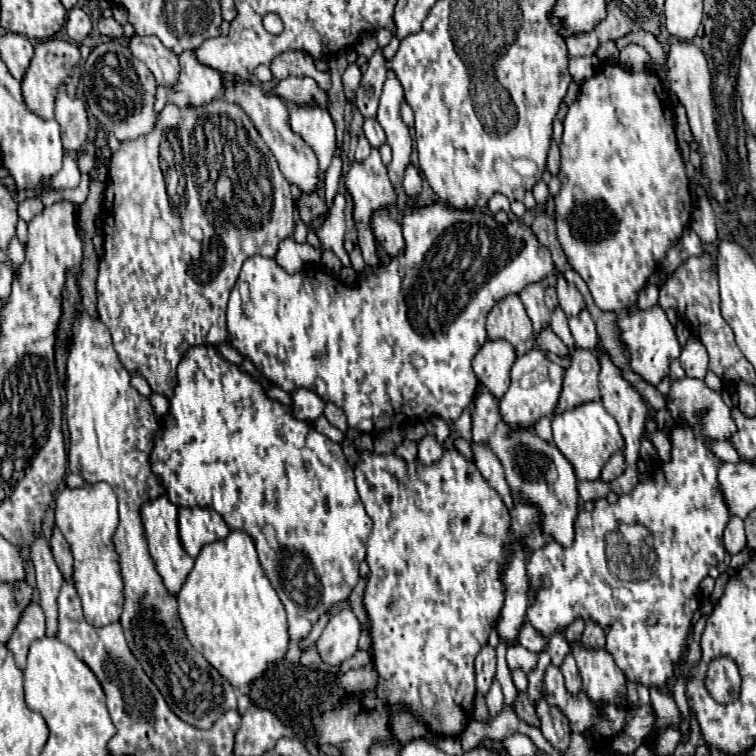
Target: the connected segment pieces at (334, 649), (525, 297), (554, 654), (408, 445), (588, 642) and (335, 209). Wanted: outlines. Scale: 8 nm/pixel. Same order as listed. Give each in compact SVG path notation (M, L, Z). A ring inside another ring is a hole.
M348 607L332 615L320 639L316 641L316 649L322 661L328 665L340 665L342 661L350 659L358 649L360 633L362 625Z
M530 283L526 289L518 293L528 317L534 323L534 329L542 329L550 323L550 311L544 303L544 285L542 283Z
M562 629L554 631L552 637L548 639L548 653L550 653L552 663L554 663L556 667L560 667L560 665L562 665L562 659L570 653L570 645L568 645L568 641L566 641Z
M404 439L404 441L402 441L402 445L396 449L396 455L400 455L400 457L402 457L402 459L406 459L406 461L416 459L416 441Z
M586 621L586 629L582 633L582 643L586 647L604 647L606 633L602 633L602 627L594 625L594 621Z
M338 191L336 197L334 197L330 215L328 215L328 219L320 225L320 229L316 231L316 235L318 235L318 239L320 239L320 245L322 245L324 249L332 249L332 251L336 253L336 257L342 261L344 267L352 267L352 265L350 265L350 259L348 259L348 253L346 253L344 247L342 247L344 231L346 231L344 207L346 207L346 197L344 197L344 193Z

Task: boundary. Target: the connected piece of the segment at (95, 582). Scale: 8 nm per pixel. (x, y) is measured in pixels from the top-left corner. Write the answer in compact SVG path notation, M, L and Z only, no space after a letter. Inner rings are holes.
M86 485L82 489L58 489L56 495L56 527L70 543L74 555L74 587L80 593L84 617L94 627L104 627L120 619L122 613L122 579L112 535L118 525L116 495L110 485Z

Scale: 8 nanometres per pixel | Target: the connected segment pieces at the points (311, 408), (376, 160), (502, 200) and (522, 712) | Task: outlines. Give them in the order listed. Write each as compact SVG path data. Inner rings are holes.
M296 389L292 391L292 413L300 421L314 423L324 409L324 401L310 389Z
M372 149L364 163L352 163L346 175L346 187L354 197L354 217L360 223L368 223L368 209L392 209L398 205L394 185L386 175L386 165L380 161L378 149Z
M496 193L496 195L488 201L488 207L490 207L492 213L498 213L498 211L510 211L510 201L508 201L504 195Z
M526 692L518 693L514 701L514 709L522 721L526 721L526 723L532 725L532 727L540 727L540 719L538 719L538 715L536 715L536 711L534 711L534 705L530 703Z

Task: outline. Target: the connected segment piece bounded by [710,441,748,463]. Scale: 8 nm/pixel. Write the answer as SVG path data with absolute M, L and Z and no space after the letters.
M712 441L712 445L710 445L710 449L712 449L712 453L716 455L716 457L720 457L722 461L728 461L728 463L748 463L728 441Z

